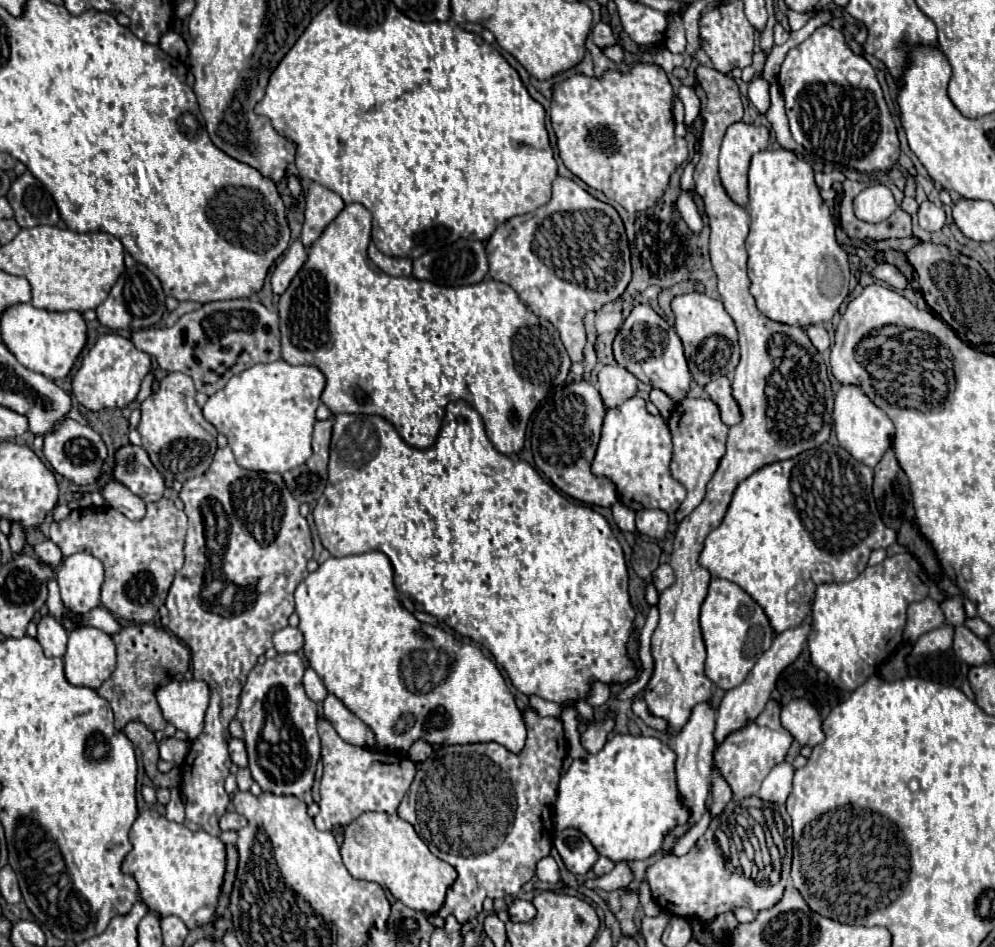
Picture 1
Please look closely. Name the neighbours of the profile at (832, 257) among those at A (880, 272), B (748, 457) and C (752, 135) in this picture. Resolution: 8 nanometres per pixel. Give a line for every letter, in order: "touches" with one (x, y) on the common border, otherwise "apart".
A: apart
B: touches (749, 281)
C: touches (747, 174)

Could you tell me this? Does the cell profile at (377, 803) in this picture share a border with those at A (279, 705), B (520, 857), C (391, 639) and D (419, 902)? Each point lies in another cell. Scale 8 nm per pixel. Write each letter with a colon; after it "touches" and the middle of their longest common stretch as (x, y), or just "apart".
A: touches (319, 737)
B: touches (409, 788)
C: touches (388, 751)
D: touches (370, 811)

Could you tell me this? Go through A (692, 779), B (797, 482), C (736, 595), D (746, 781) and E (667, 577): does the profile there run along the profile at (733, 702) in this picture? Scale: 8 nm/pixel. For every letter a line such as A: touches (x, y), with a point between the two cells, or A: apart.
A: touches (715, 727)
B: touches (792, 627)
C: touches (753, 665)
D: touches (745, 723)
E: apart

